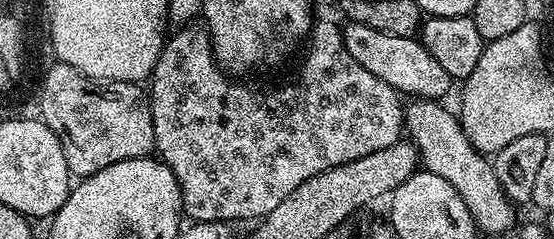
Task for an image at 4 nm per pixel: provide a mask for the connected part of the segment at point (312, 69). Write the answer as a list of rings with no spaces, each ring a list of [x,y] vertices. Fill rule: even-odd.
[[[318,18],[307,36],[309,48],[297,80],[261,96],[257,96],[255,88],[241,83],[245,81],[230,77],[218,66],[204,26],[181,25],[174,31],[177,32],[166,38],[165,48],[159,53],[147,94],[155,129],[153,146],[161,162],[175,173],[184,214],[194,223],[267,216],[291,189],[299,189],[307,177],[379,153],[379,149],[387,149],[387,145],[402,138],[405,126],[402,96],[387,81],[379,81],[375,73],[367,73],[347,53],[340,22]]]

